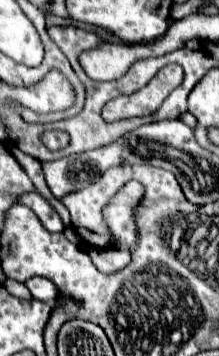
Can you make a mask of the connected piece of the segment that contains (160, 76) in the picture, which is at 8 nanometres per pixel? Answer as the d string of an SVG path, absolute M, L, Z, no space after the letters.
M168 64L146 86L130 96L118 96L104 104L102 116L106 122L153 114L171 92L173 82L182 82L182 66Z

